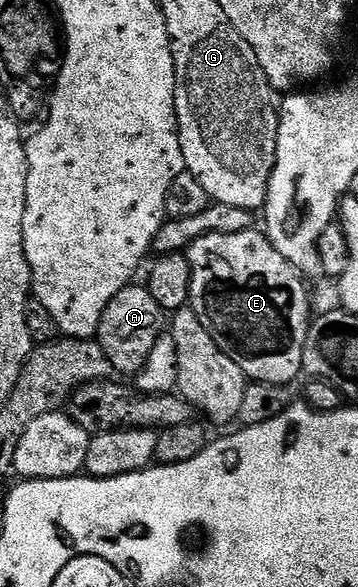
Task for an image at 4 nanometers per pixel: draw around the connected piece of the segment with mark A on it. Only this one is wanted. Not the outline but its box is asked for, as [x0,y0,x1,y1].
[96,285,164,376]

